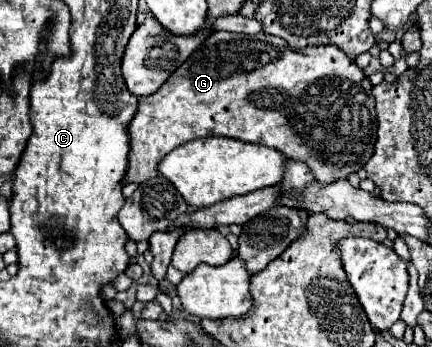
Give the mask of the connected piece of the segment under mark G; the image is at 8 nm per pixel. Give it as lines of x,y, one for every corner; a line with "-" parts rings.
211,32
207,40
171,74
171,78
151,96
139,98
137,116
131,120
131,154
125,184
141,184
157,176
157,164
173,148
205,138
227,136
249,144
279,150
289,160
301,160
309,166
317,182
335,182
359,172
373,156
377,138
375,98
365,72
337,46
315,46
291,50
287,42
269,34
231,34

